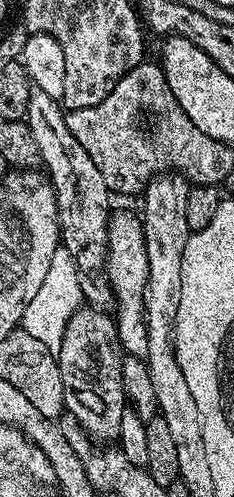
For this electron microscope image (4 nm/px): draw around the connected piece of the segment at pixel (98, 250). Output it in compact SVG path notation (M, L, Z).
M33 88L24 120L30 134L34 134L43 171L52 181L52 188L56 192L56 219L60 221L62 248L72 255L72 261L80 271L83 299L92 306L108 306L113 303L113 293L107 283L96 284L96 275L101 275L102 261L108 247L110 191L97 167L91 162L89 154L86 154L81 143L70 132L65 113L61 101Z

